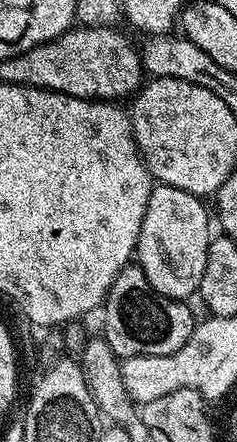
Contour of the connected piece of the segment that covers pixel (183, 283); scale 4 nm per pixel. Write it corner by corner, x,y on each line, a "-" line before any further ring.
168,184
154,185
147,200
143,228
139,228
137,237
135,262
147,276
151,288
168,298
189,300
200,291
211,241
209,214
201,202
204,201
198,195

